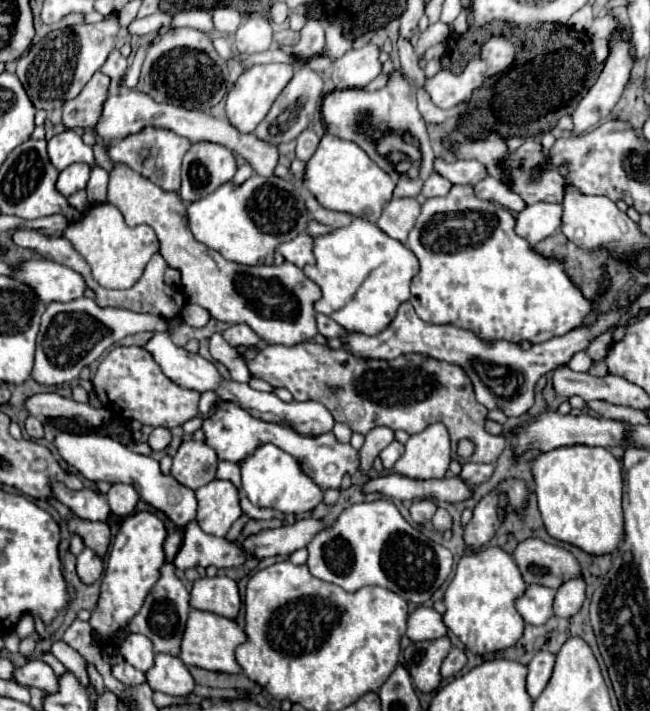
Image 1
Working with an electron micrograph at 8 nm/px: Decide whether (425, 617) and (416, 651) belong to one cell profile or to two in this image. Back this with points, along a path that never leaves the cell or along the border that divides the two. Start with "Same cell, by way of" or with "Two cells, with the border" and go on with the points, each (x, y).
Two cells, with the border (412, 641), (416, 642), (423, 640), (435, 640), (435, 638), (442, 638), (443, 636), (447, 635)

